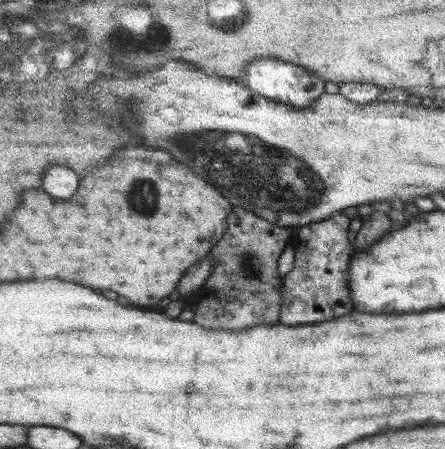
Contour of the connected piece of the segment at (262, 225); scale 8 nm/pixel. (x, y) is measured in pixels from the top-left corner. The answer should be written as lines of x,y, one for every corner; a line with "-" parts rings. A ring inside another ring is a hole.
233,207
233,215
229,215
229,235
209,253
213,263
209,279
197,293
184,297
192,308
191,321
209,329
244,330
277,325
284,305
284,281
279,277
277,261
294,238
289,226
282,228
243,207

